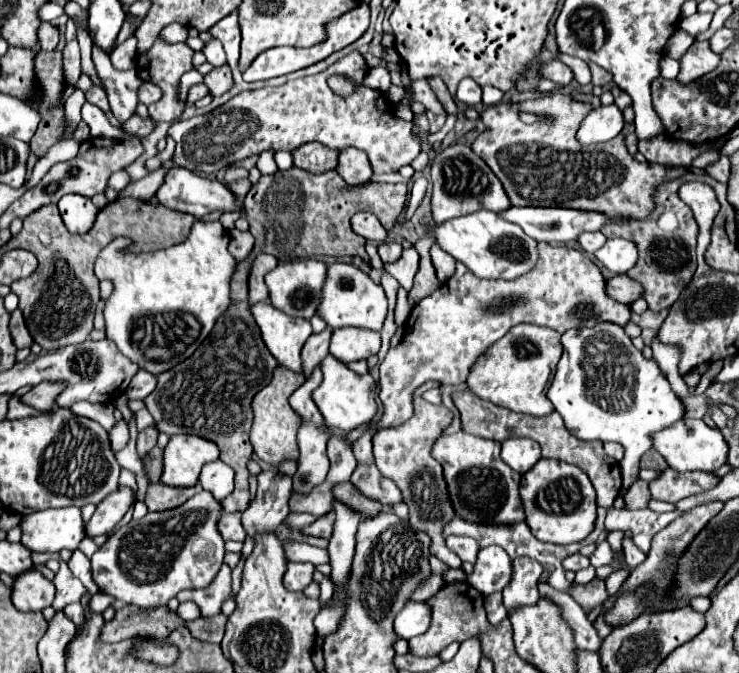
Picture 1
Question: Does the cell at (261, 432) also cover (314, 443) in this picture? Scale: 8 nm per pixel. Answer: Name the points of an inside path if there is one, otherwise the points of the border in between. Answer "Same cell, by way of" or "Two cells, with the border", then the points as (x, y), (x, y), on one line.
Two cells, with the border (297, 461), (300, 456), (297, 438), (300, 427), (303, 425), (303, 418), (289, 404), (289, 396), (297, 388), (300, 388), (306, 382), (306, 379)

